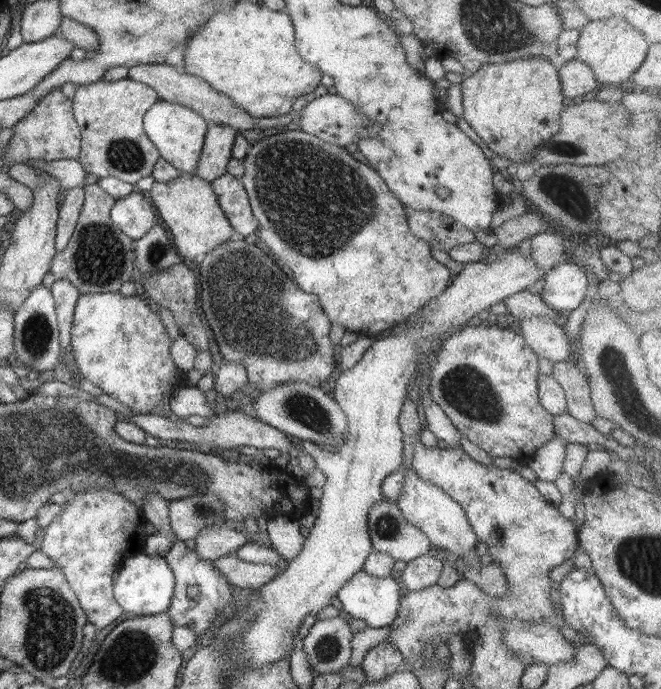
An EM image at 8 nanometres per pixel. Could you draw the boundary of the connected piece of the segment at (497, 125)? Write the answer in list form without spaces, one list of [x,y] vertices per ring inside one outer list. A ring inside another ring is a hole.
[[[535,56],[486,64],[463,78],[460,85],[461,117],[494,156],[503,156],[511,163],[530,162],[535,149],[560,129],[560,116],[565,107],[561,103],[556,61]]]

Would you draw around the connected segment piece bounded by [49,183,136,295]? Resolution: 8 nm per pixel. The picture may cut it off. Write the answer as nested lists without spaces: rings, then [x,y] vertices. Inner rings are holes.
[[[97,183],[85,185],[79,219],[66,246],[52,258],[49,272],[54,280],[67,279],[79,294],[115,292],[121,284],[135,279],[134,241],[127,238],[110,220],[110,208],[115,199],[103,192]]]

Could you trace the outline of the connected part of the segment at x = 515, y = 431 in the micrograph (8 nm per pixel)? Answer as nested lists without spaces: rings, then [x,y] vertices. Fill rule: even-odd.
[[[472,322],[442,340],[441,350],[434,358],[429,374],[429,396],[459,434],[489,457],[509,457],[525,462],[554,436],[553,417],[538,402],[538,373],[537,357],[521,335],[507,326]]]

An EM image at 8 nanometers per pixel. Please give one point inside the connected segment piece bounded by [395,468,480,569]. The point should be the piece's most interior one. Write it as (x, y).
(424, 506)

